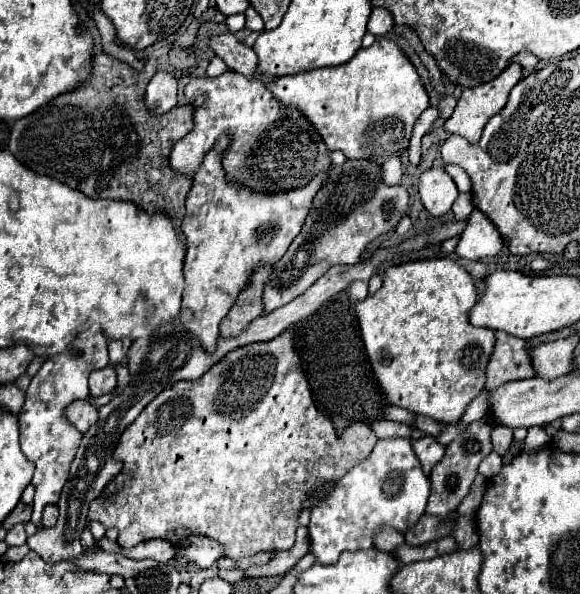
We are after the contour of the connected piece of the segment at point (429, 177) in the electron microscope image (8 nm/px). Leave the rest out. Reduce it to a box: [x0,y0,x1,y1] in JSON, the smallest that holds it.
[418,167,458,217]

